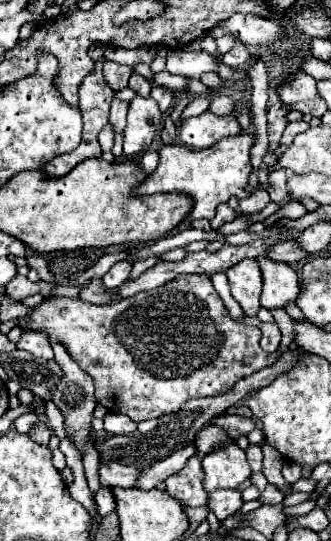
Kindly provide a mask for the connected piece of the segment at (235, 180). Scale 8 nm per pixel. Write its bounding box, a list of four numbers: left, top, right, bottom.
[135,131,255,223]

